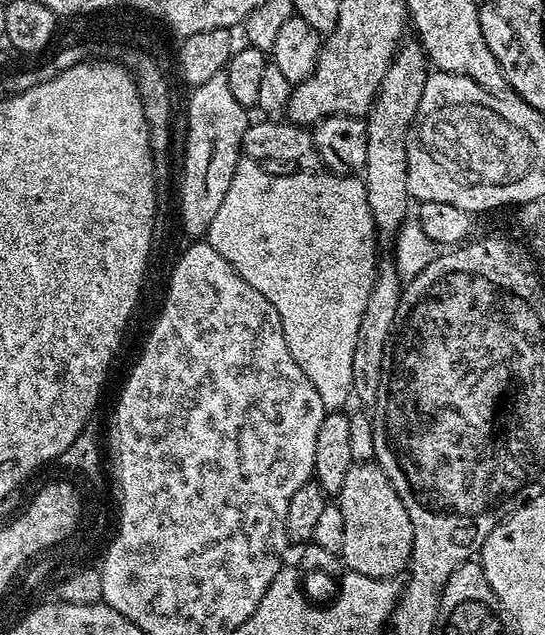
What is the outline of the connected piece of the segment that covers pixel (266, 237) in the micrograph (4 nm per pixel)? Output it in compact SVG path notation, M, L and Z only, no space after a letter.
M242 157L237 162L235 177L231 177L231 186L227 189L227 197L219 205L215 217L207 232L207 242L213 246L215 253L251 285L251 289L259 289L271 305L275 305L275 313L279 313L279 321L283 321L283 333L287 337L287 349L291 349L291 357L295 357L295 365L307 373L307 381L315 385L326 412L340 411L345 402L353 395L351 385L351 356L355 354L355 337L359 333L359 321L363 321L363 309L367 309L367 297L377 279L379 262L377 263L377 239L379 232L371 217L371 205L367 205L367 189L364 178L357 175L335 175L332 173L314 173L311 171L292 171L290 175L267 173L258 163Z

